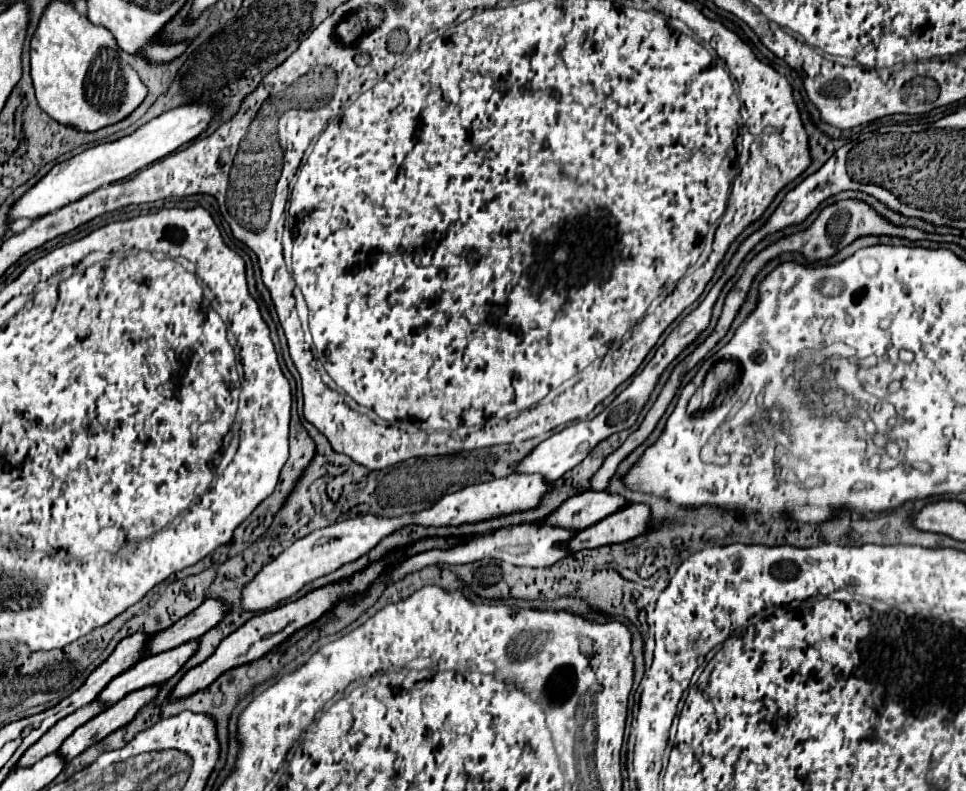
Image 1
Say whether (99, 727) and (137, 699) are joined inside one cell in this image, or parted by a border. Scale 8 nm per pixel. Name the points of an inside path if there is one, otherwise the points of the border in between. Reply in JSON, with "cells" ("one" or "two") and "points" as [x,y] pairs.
{"cells":"one","points":[[116,713]]}

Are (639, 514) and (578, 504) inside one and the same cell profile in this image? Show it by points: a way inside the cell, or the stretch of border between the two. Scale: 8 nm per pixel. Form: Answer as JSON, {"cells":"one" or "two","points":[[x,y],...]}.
{"cells":"two","points":[[574,532],[594,525],[597,521],[612,515],[612,512],[617,512],[620,508],[625,508],[629,504]]}

